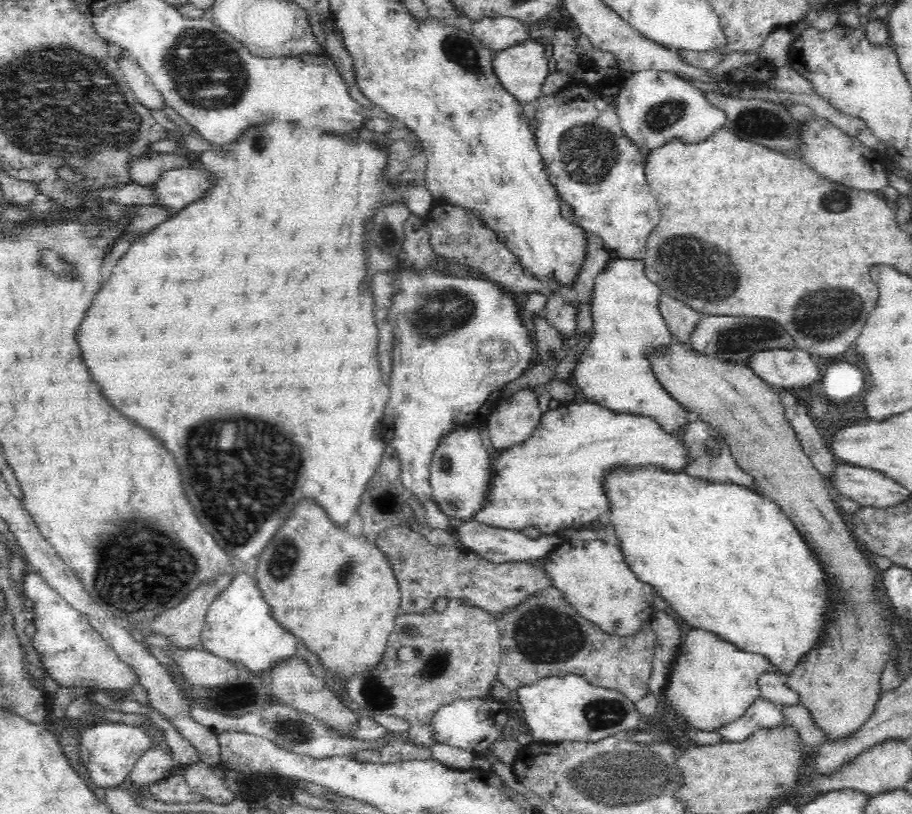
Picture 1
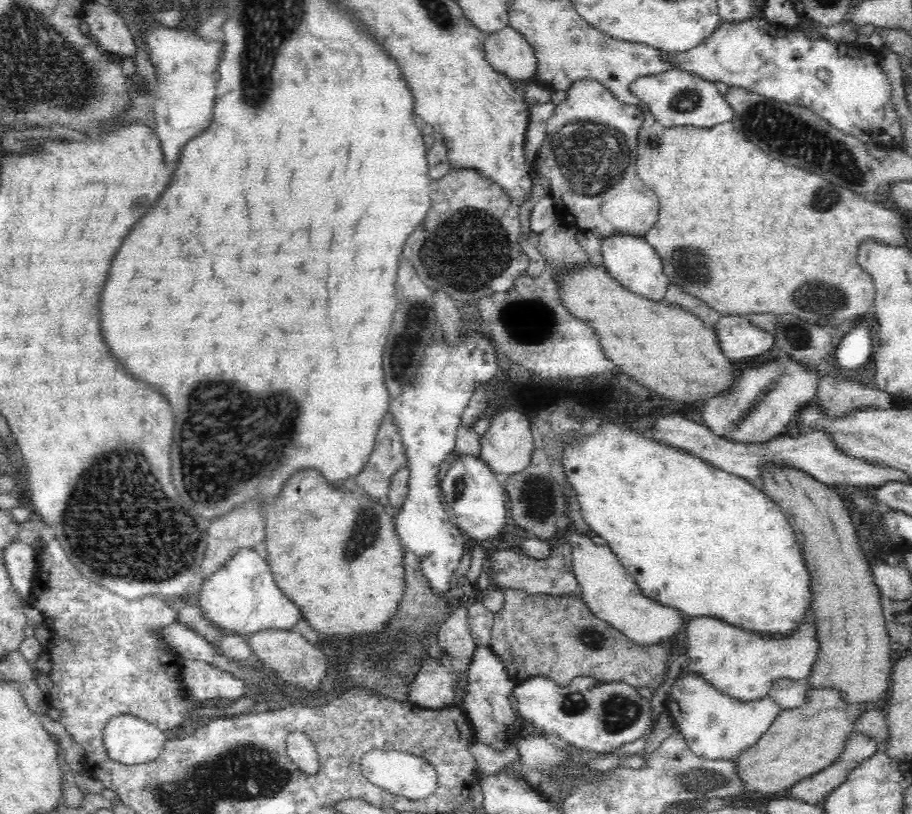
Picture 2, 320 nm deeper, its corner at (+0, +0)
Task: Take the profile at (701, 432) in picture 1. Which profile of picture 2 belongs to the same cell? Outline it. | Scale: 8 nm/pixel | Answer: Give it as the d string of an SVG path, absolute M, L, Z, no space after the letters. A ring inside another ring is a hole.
M782 352L772 353L759 361L760 366L742 370L733 389L706 400L701 422L714 434L739 443L769 441L779 436L794 414L815 398L822 370L804 367Z

